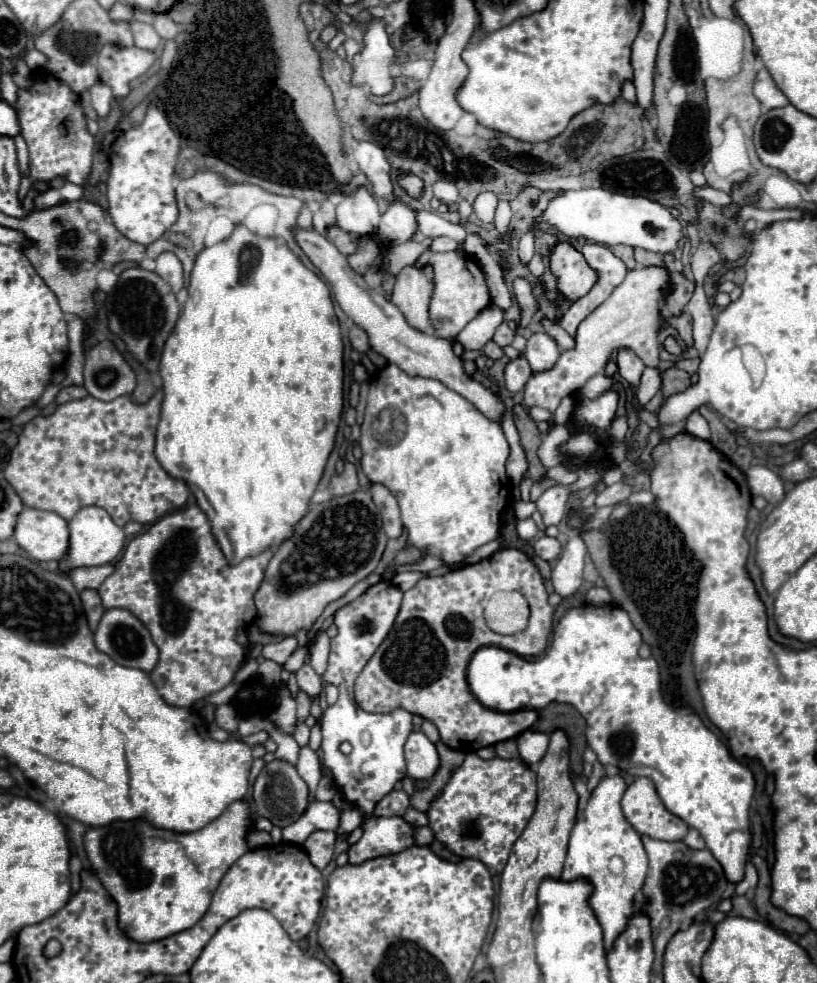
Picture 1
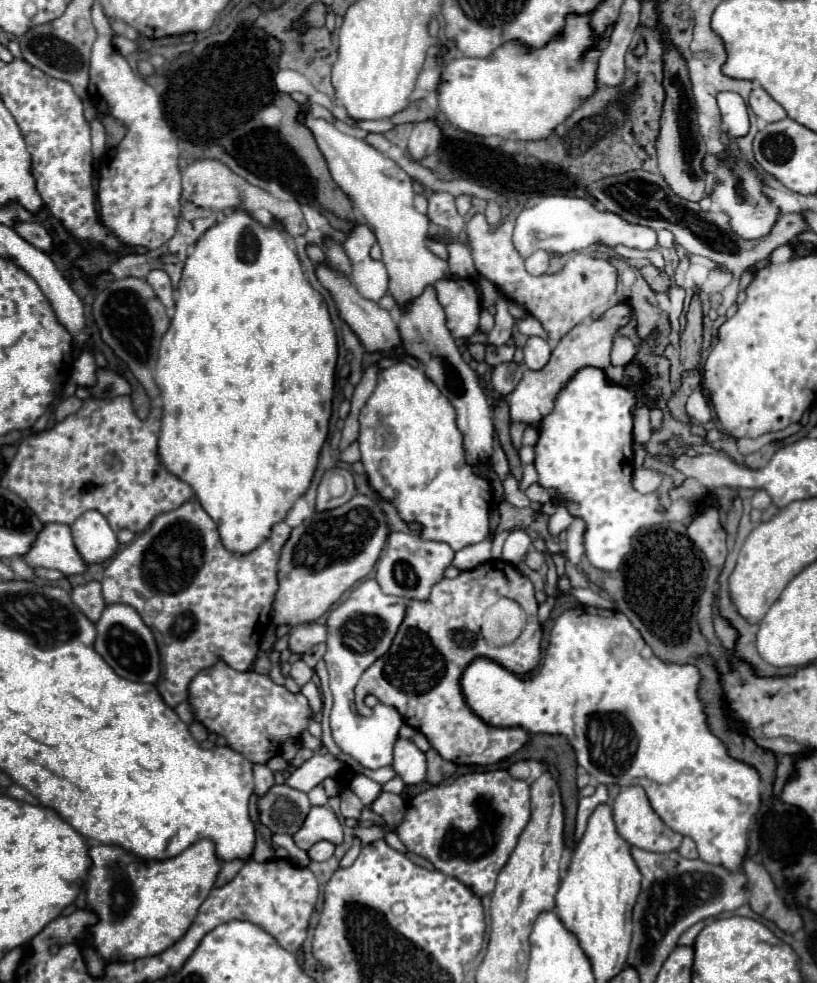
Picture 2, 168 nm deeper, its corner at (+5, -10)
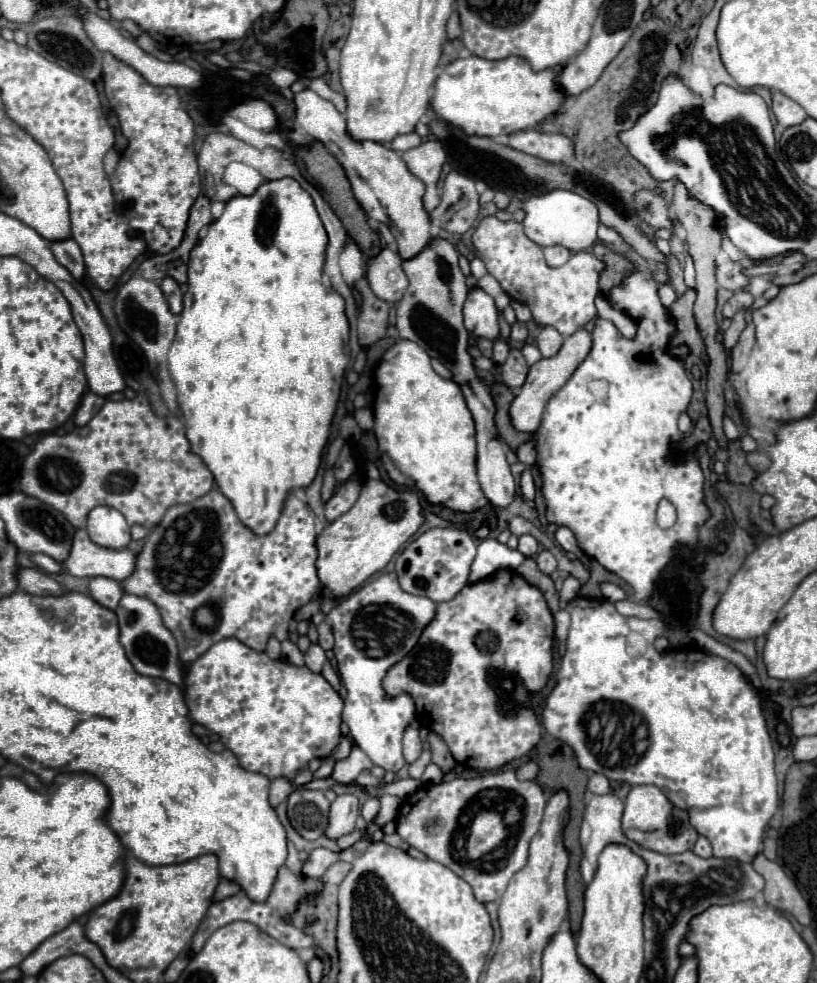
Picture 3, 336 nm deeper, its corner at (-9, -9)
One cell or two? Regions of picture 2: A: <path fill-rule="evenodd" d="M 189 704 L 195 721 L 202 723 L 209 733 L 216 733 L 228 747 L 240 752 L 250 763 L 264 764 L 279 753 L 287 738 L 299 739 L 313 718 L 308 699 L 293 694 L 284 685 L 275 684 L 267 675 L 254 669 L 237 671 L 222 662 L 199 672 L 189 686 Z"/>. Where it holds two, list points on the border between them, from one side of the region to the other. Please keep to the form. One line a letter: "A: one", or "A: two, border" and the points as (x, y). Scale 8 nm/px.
A: one

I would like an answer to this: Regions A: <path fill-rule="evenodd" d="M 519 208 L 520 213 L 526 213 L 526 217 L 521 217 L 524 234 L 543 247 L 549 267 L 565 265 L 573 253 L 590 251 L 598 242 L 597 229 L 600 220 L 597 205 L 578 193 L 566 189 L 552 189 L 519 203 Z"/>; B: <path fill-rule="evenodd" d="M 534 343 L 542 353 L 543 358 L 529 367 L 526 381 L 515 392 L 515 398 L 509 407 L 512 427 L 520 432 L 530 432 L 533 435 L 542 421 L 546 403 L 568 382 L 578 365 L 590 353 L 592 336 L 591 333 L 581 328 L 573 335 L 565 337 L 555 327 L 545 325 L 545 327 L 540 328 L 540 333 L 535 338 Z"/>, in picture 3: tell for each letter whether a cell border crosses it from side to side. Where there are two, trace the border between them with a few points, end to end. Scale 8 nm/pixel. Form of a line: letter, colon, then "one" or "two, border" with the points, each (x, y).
A: two, border (543, 248), (552, 244), (561, 244), (573, 252)
B: two, border (565, 337), (552, 356), (543, 358)

